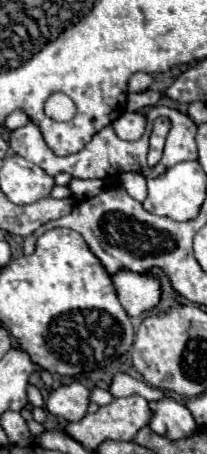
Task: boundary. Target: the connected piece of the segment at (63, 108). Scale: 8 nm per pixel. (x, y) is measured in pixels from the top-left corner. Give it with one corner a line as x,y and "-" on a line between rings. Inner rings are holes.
56,92
56,94
52,94
52,96
46,100
44,112
46,112
46,116
50,116
52,120
64,122
64,120
70,120
70,118
74,116
76,106
74,106
74,102
72,102
66,94

